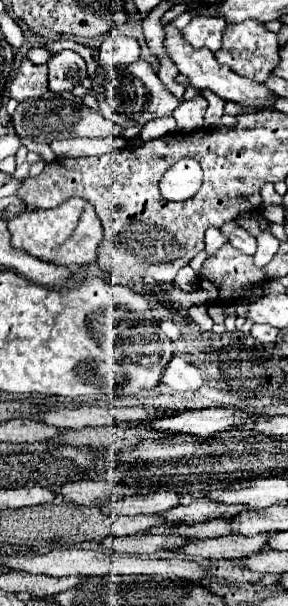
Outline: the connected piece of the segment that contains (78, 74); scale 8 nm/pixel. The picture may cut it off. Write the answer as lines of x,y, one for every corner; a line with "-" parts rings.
63,50
55,54
47,62
47,66
49,66
49,90
53,92
73,90
87,78
85,60
73,50

